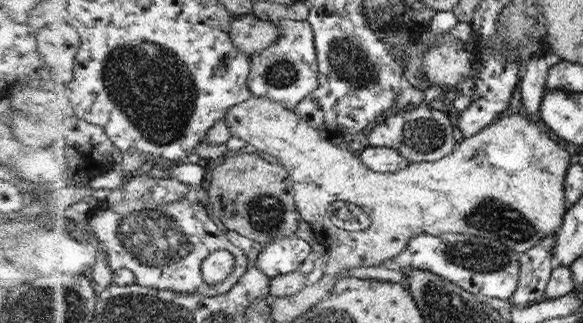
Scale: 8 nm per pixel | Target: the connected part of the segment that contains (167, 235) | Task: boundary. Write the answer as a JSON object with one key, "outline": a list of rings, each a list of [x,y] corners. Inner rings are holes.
{"outline":[[[184,198],[176,203],[151,205],[149,203],[123,202],[122,205],[105,205],[104,209],[93,211],[89,219],[91,231],[101,241],[101,249],[107,253],[109,266],[118,269],[130,269],[136,277],[136,283],[144,287],[156,289],[167,289],[187,294],[200,293],[206,297],[218,297],[230,293],[237,283],[240,283],[242,276],[249,268],[248,254],[229,238],[228,233],[216,225],[208,213],[203,202],[194,199]],[[228,250],[236,256],[236,267],[233,275],[219,285],[212,285],[206,281],[203,265],[215,251]]]}

